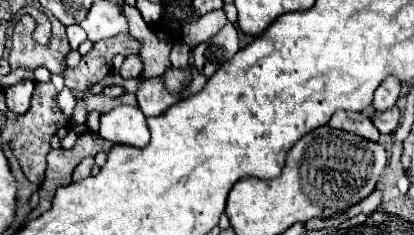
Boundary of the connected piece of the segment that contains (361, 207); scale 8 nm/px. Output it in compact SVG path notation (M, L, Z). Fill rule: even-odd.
M375 189L373 193L357 203L355 207L351 207L351 215L345 215L345 213L343 213L343 217L345 217L345 219L351 219L351 217L355 217L355 215L359 215L359 213L367 213L367 215L371 215L371 213L376 211L379 207L381 200L381 192Z

